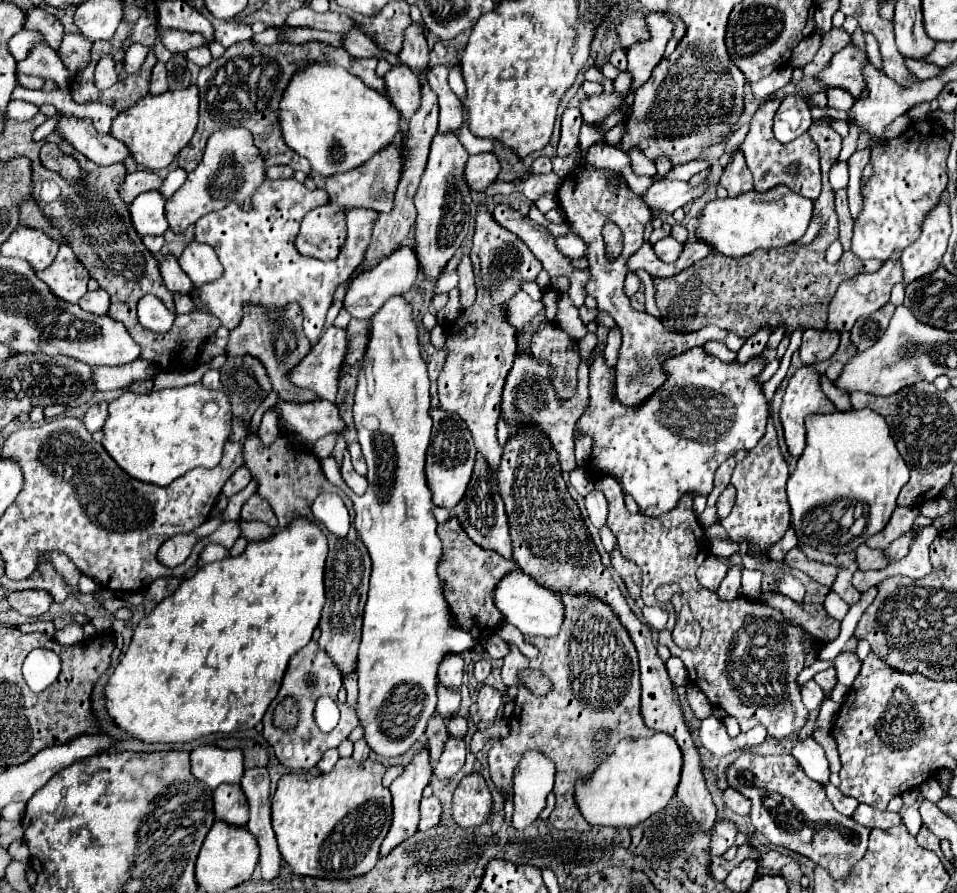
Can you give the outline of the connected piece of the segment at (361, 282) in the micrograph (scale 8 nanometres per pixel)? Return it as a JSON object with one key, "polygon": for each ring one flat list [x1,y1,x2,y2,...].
{"polygon":[[398,248,392,256,380,260,376,266,372,266,370,270,364,270,362,274,358,274,350,282,350,288,348,288,346,296,344,296,344,308,356,320,372,318,390,296,406,294,412,288,412,284,414,284,414,280,418,276,418,270,420,270,420,266,418,266,414,250,412,248]]}

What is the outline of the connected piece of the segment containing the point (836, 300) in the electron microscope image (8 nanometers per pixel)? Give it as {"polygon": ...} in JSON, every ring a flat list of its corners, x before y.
{"polygon":[[890,260,884,262,884,266,878,272,856,274,852,278,844,280,838,286,832,302,828,304,826,330,830,330,830,332,848,332,860,316,870,316,872,312,876,312,878,308,882,308,890,300,890,290,896,282,902,282,902,268,900,268,900,262,890,262]]}

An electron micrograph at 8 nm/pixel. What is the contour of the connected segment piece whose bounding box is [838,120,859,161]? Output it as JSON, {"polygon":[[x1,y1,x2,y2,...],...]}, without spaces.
{"polygon":[[853,120,849,121,849,126,849,135,842,140,842,149,838,161,847,161,856,152,857,140,859,138,858,127]]}

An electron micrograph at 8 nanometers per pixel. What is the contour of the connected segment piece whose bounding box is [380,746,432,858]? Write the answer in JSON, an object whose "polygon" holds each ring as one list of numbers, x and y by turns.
{"polygon":[[424,746,422,750,418,750,410,762,410,766,406,766,404,774,398,776,392,786,390,786,390,792,392,792,392,824,390,824,390,830,380,846,380,858,388,856,396,846,400,846,404,840,412,838,416,832,418,832,418,822,420,822,420,800,422,800,422,790,428,786,430,782,430,776,432,776,432,766,428,762,428,748]]}

